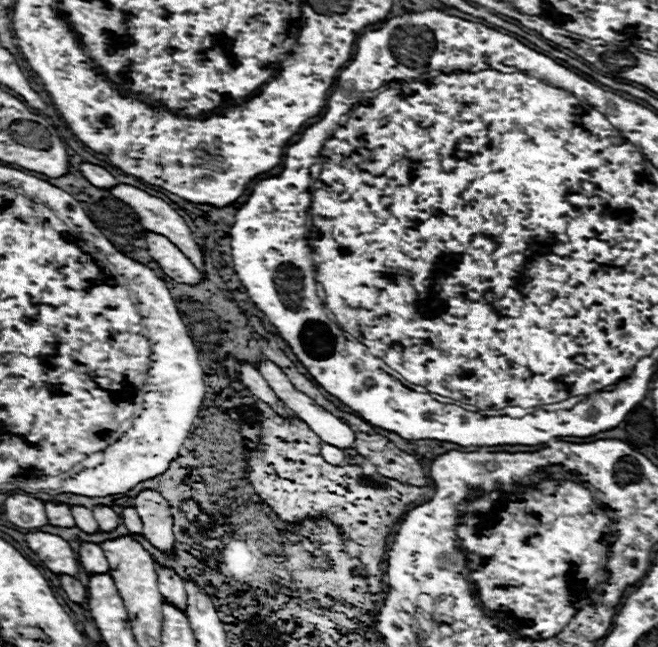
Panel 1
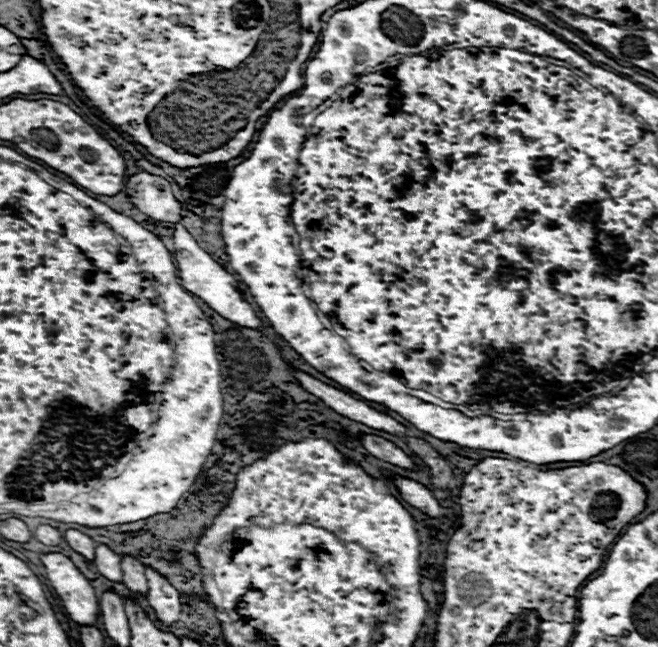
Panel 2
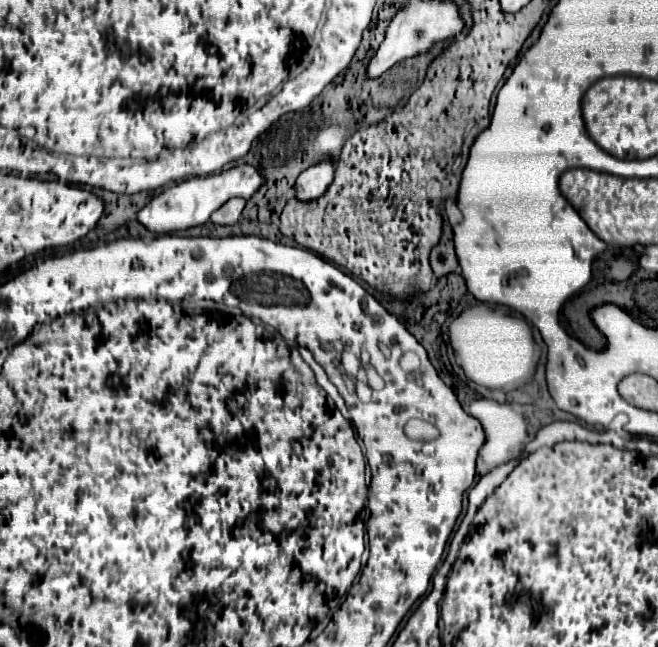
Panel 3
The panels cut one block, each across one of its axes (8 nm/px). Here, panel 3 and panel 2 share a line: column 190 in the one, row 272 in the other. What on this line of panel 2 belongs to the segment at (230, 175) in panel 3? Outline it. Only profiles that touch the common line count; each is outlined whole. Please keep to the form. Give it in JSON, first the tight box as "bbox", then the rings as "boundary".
{"bbox":[174,224,262,328],"boundary":[[[174,224],[174,260],[176,260],[176,266],[178,266],[178,276],[182,280],[182,286],[196,294],[202,302],[206,302],[212,310],[216,310],[222,318],[230,320],[230,322],[236,322],[240,326],[246,326],[246,328],[260,328],[262,322],[260,318],[256,316],[254,308],[242,298],[240,290],[236,288],[236,280],[232,274],[228,274],[206,250],[202,250],[198,246],[198,242],[192,238],[192,234],[182,226],[182,224]]]}

